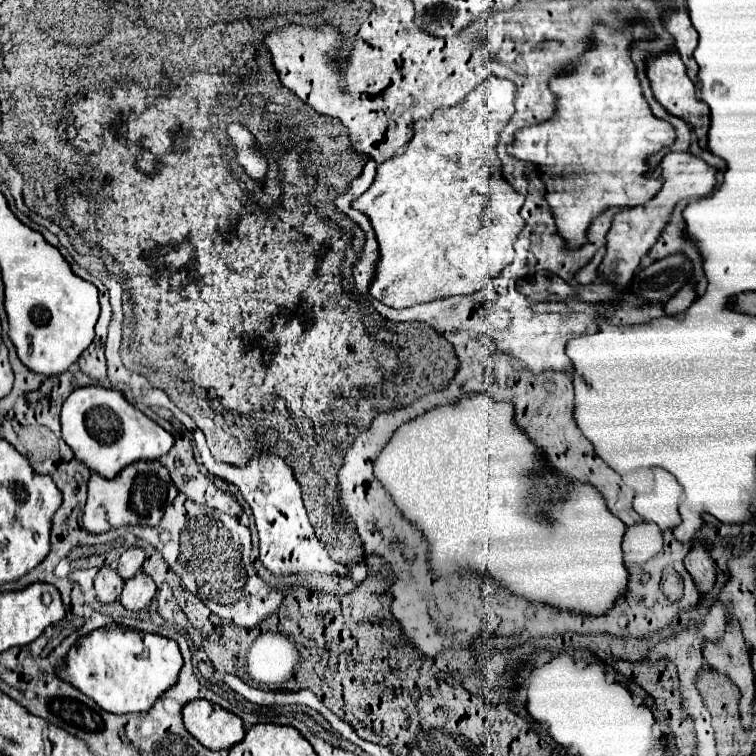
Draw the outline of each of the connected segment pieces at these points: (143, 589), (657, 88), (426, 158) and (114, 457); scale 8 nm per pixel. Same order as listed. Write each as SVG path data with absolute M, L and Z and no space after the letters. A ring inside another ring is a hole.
M136 573L136 577L128 579L124 583L124 591L120 595L120 603L128 609L128 611L140 611L146 605L150 605L152 597L156 593L156 585L152 581L152 577L148 577L146 573Z
M664 53L660 57L652 57L648 59L648 79L652 83L652 91L656 95L656 99L664 105L664 109L668 109L672 115L688 121L696 135L698 135L698 143L702 149L706 149L708 145L708 129L710 129L710 109L704 101L700 101L696 97L696 87L690 81L690 77L686 75L686 67L680 59L678 53Z
M492 75L476 85L458 105L436 109L430 119L416 121L412 141L402 153L378 167L370 189L352 203L354 209L368 215L380 243L376 279L370 285L374 299L388 307L404 309L442 297L476 293L486 287L488 279L500 275L512 263L512 245L524 227L520 217L524 197L500 173L496 139L514 113L514 93L516 85L512 81Z
M100 385L76 389L62 405L62 439L92 471L106 479L116 477L126 465L142 459L160 459L170 451L174 437L158 423L130 405L122 391Z

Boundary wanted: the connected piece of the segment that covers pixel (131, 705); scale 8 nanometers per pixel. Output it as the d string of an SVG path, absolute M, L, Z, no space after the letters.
M112 623L84 637L82 647L74 645L66 655L66 665L58 669L58 677L94 699L108 713L144 713L176 685L180 669L182 659L176 641Z

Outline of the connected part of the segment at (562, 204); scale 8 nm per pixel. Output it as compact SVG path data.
M636 21L630 27L612 29L604 23L592 27L592 47L574 59L572 69L556 73L550 79L550 91L556 97L554 115L538 125L522 127L514 133L514 141L508 145L508 155L518 161L532 163L544 181L544 199L554 215L556 233L564 237L568 247L578 249L586 243L586 233L590 223L600 217L610 207L632 207L650 201L662 187L658 177L644 177L648 173L648 157L676 141L674 127L658 119L642 93L640 81L636 77L636 63L630 59L630 45L636 41L652 39L654 33L644 23Z

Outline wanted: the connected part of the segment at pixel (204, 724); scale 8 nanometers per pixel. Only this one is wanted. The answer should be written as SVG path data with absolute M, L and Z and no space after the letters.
M190 701L182 709L182 715L188 733L210 751L230 749L246 735L240 717L210 701Z

